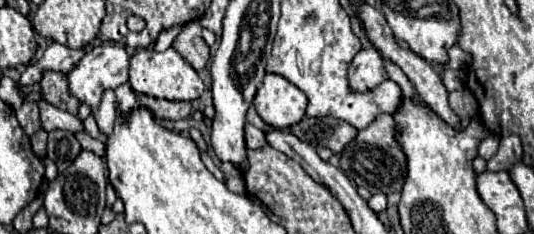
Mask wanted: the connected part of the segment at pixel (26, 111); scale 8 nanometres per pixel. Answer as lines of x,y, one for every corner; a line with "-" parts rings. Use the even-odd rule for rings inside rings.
24,101
22,107
16,111
18,121
22,123
22,129
26,135
34,135
40,129
40,113
38,113
38,103
34,101

